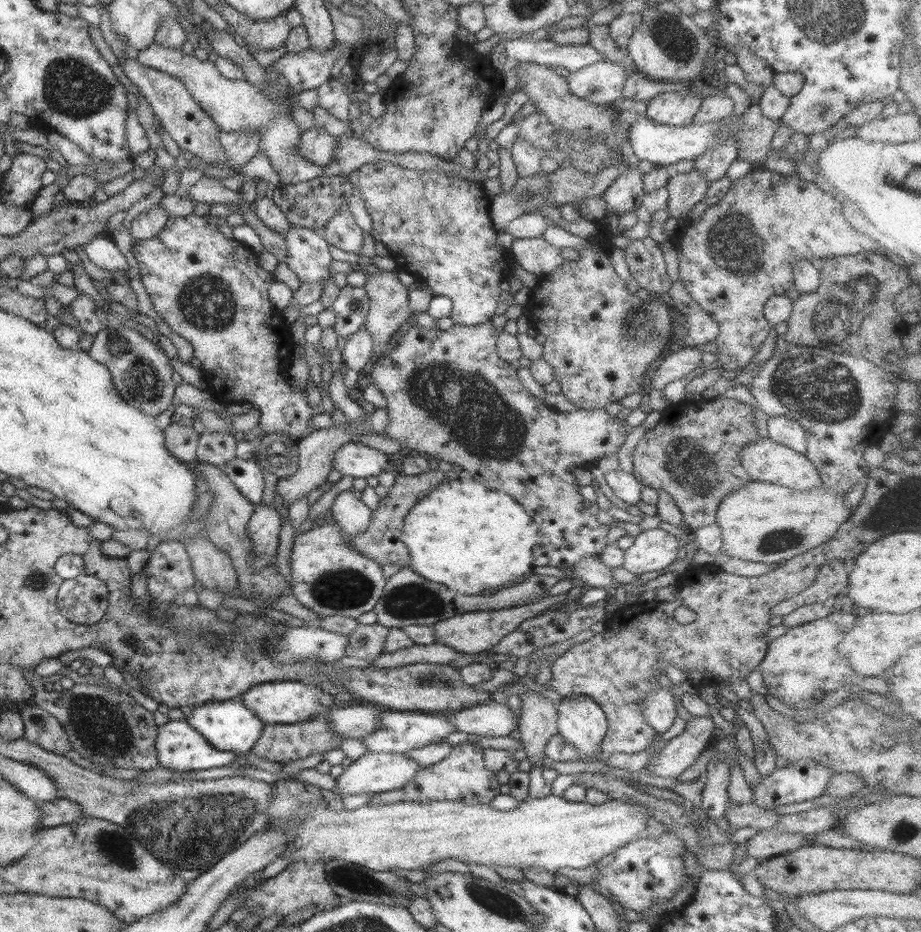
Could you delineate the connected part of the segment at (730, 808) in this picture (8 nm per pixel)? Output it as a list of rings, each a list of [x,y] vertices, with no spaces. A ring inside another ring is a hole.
[[[743,803],[728,805],[726,809],[726,821],[735,830],[746,827],[756,827],[760,830],[770,829],[775,826],[780,816],[774,810],[764,810],[757,804]]]

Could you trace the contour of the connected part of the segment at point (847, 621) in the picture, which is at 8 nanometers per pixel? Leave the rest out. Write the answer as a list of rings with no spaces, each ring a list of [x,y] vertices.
[[[835,611],[826,616],[826,618],[792,627],[788,629],[786,634],[770,640],[767,655],[762,660],[760,667],[757,668],[762,676],[764,685],[769,688],[768,694],[778,698],[778,700],[787,706],[800,709],[805,708],[808,701],[817,700],[815,696],[820,691],[826,694],[832,691],[835,692],[840,686],[846,688],[848,684],[858,684],[858,680],[861,683],[862,676],[852,672],[850,662],[846,662],[846,659],[838,652],[838,644],[854,628],[854,622],[856,622],[854,614],[836,614]]]

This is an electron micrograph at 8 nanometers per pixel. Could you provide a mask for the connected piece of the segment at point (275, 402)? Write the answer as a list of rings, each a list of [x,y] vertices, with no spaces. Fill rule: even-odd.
[[[190,214],[187,216],[170,216],[166,226],[158,233],[156,238],[150,238],[150,242],[135,241],[135,245],[132,248],[133,254],[136,260],[139,262],[140,270],[144,270],[146,278],[148,278],[148,286],[154,284],[154,286],[164,286],[164,288],[145,288],[154,310],[158,313],[158,316],[168,323],[168,327],[173,333],[178,336],[184,337],[190,344],[192,344],[194,352],[193,357],[198,358],[201,362],[202,370],[205,374],[204,378],[207,382],[207,390],[213,394],[221,403],[231,404],[232,402],[246,401],[252,403],[257,407],[260,412],[259,427],[263,430],[263,434],[267,433],[283,433],[294,438],[303,438],[308,436],[311,432],[309,426],[311,426],[310,420],[315,416],[312,407],[308,403],[308,397],[300,389],[297,389],[292,385],[288,378],[282,376],[282,360],[284,356],[286,358],[292,358],[293,349],[292,340],[289,336],[289,317],[286,312],[280,312],[270,302],[268,289],[270,285],[276,281],[273,277],[273,273],[269,273],[265,269],[262,269],[258,259],[260,255],[253,252],[250,247],[240,243],[234,238],[226,238],[219,230],[218,227],[207,221],[206,216]]]

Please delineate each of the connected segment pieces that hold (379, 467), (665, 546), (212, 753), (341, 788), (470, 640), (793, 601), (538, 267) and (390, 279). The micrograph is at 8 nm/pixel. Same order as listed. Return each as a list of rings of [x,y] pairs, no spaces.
[[[350,442],[335,450],[333,469],[338,470],[342,477],[366,479],[391,467],[388,454],[362,443]]]
[[[662,526],[643,531],[635,537],[634,545],[625,551],[623,568],[639,576],[663,569],[665,571],[676,561],[678,548],[683,542],[683,536]]]
[[[169,720],[164,726],[159,726],[156,748],[159,756],[159,766],[173,771],[190,772],[191,770],[208,770],[229,766],[239,758],[238,753],[214,748],[188,721]]]
[[[366,753],[344,769],[341,776],[335,778],[335,788],[337,788],[335,792],[338,794],[338,798],[343,799],[350,796],[350,794],[370,794],[370,792],[380,794],[382,791],[396,790],[414,777],[418,769],[420,769],[420,766],[417,761],[408,758],[407,753]]]
[[[564,594],[545,596],[530,605],[526,604],[506,609],[457,614],[452,618],[442,619],[441,621],[435,622],[431,628],[434,629],[436,642],[449,646],[458,652],[478,654],[488,651],[489,648],[494,646],[503,636],[516,630],[518,625],[521,622],[524,622],[524,620],[528,620],[533,616],[538,616],[548,610],[561,607],[566,602],[567,595]]]
[[[832,561],[818,571],[816,582],[810,588],[806,588],[802,594],[794,596],[789,600],[776,605],[770,614],[775,616],[786,616],[799,607],[814,603],[837,602],[840,597],[840,590],[846,586],[846,568],[844,562]]]
[[[542,236],[529,239],[514,239],[509,253],[514,256],[514,262],[519,263],[524,270],[538,276],[548,274],[556,270],[564,262],[560,254],[560,248],[548,244]]]
[[[381,271],[367,275],[366,283],[363,285],[368,298],[370,298],[370,308],[365,320],[366,330],[370,332],[373,340],[374,359],[383,357],[388,348],[392,336],[401,328],[410,313],[413,312],[409,305],[409,287],[402,285],[398,279],[398,271]]]

